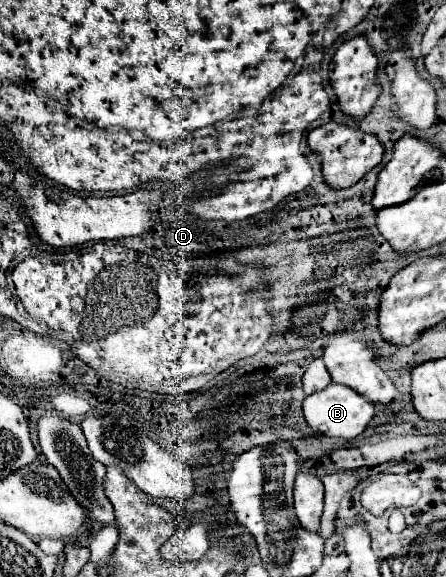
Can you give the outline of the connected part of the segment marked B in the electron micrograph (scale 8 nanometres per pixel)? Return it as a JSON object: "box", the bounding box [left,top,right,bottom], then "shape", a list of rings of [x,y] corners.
{"box":[303,382,375,440],"shape":[[[331,382],[321,392],[315,392],[303,400],[303,414],[305,414],[307,424],[315,432],[325,434],[325,436],[343,438],[343,440],[353,440],[367,428],[369,420],[375,414],[375,404],[369,402],[367,398],[361,398],[361,394],[357,394],[355,390],[349,390],[347,386]]]}

